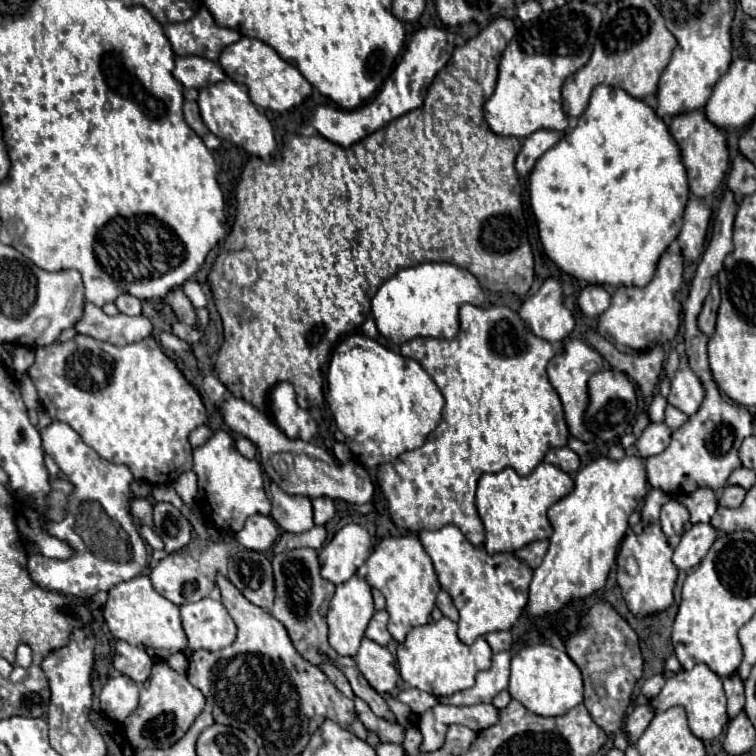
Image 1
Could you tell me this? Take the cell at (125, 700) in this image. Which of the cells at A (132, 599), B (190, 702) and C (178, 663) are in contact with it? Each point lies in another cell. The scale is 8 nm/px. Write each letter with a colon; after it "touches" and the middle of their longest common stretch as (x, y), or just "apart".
A: apart
B: touches (136, 706)
C: apart

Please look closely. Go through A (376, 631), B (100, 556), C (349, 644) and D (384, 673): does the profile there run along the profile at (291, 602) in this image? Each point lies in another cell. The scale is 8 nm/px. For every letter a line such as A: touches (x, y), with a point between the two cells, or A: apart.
A: apart
B: apart
C: touches (327, 628)
D: touches (366, 678)

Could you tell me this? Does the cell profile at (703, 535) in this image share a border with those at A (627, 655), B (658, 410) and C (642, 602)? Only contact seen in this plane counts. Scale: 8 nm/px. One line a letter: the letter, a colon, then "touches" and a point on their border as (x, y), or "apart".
A: apart
B: apart
C: touches (672, 560)

